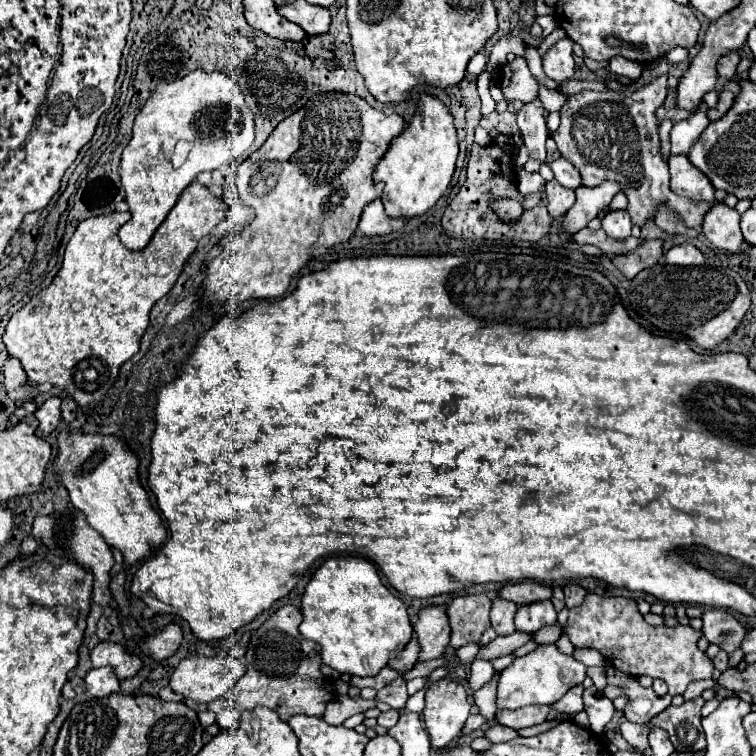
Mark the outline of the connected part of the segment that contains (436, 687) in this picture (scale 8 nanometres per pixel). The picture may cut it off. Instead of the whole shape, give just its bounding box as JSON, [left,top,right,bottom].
[422,678,470,750]

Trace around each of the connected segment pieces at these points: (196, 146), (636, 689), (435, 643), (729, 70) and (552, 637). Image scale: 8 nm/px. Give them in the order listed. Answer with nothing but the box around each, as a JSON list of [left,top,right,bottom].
[[118,70,254,250],[608,668,672,724],[414,606,450,662],[718,52,740,80],[532,624,562,644]]

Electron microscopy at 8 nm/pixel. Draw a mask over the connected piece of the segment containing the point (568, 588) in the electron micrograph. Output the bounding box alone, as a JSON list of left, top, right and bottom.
[564,584,586,608]

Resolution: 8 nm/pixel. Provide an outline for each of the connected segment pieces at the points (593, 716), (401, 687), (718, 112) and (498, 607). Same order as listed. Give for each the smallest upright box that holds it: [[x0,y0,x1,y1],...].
[[584,686,614,734],[374,678,408,708],[708,90,734,122],[490,598,516,636]]

